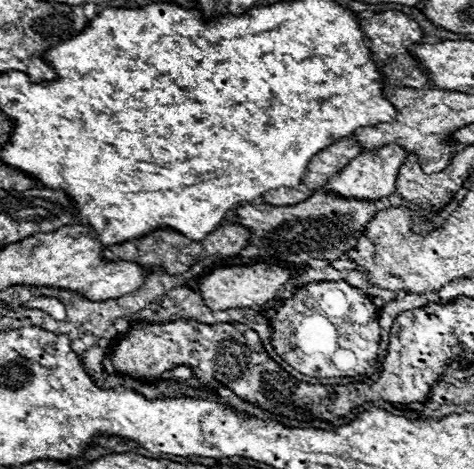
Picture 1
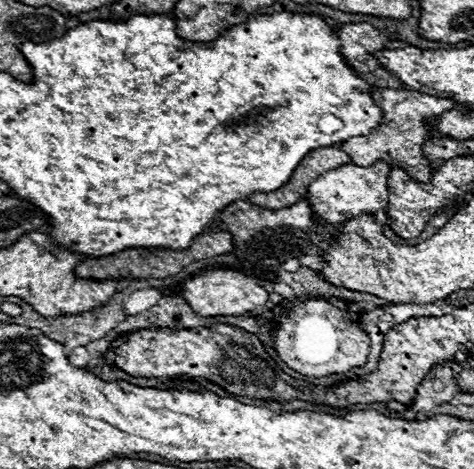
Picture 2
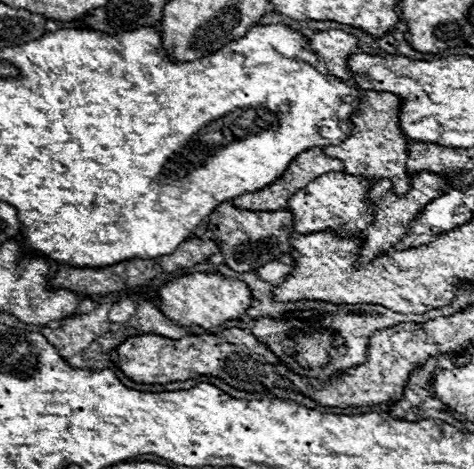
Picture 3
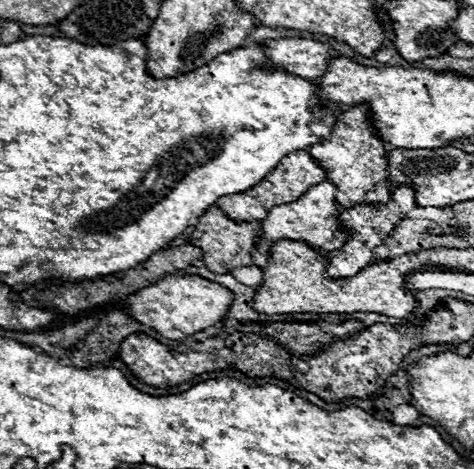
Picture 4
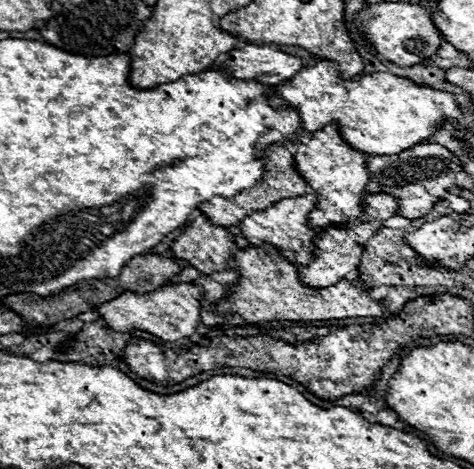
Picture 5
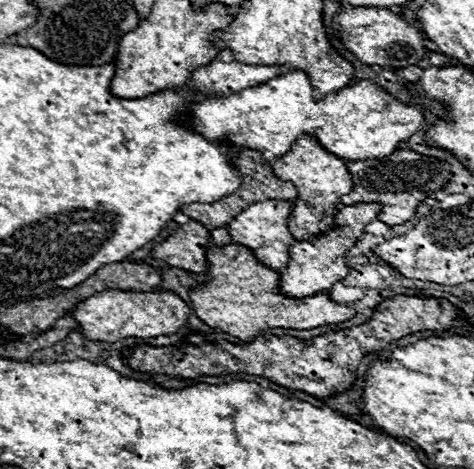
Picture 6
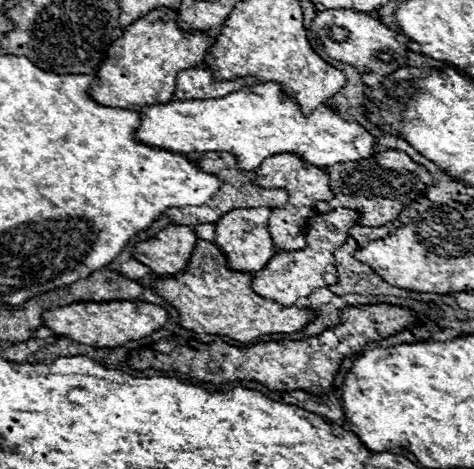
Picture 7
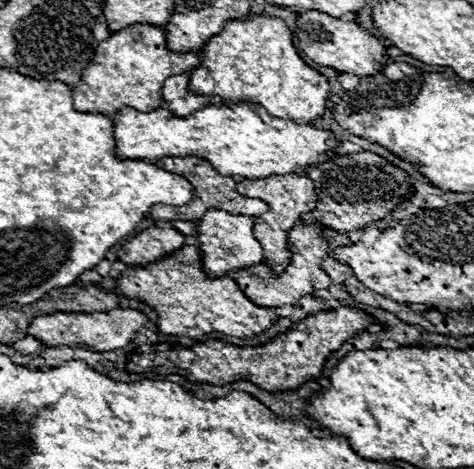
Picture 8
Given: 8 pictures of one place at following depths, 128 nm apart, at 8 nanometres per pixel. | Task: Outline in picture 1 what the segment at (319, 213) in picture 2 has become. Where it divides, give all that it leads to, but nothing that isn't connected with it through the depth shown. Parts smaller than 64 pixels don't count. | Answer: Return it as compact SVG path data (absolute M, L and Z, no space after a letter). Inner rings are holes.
M390 144L386 148L380 148L378 152L362 152L360 156L356 156L354 160L350 160L350 164L346 164L346 168L342 168L342 172L330 176L330 182L326 182L326 190L334 196L342 196L342 198L356 198L356 200L380 200L384 196L394 194L394 184L396 184L396 176L400 166L406 160L406 152L402 152L402 148L398 148L396 144Z

